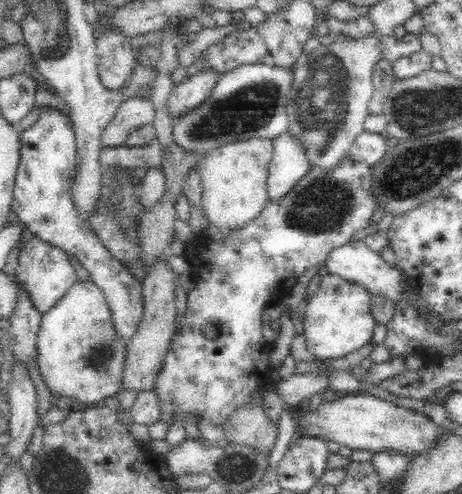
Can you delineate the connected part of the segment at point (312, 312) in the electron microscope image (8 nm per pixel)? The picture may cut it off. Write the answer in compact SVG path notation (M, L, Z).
M321 273L319 288L303 311L303 326L307 351L316 360L338 358L354 352L368 344L372 329L377 323L369 312L370 295L361 287L344 280L337 274Z

